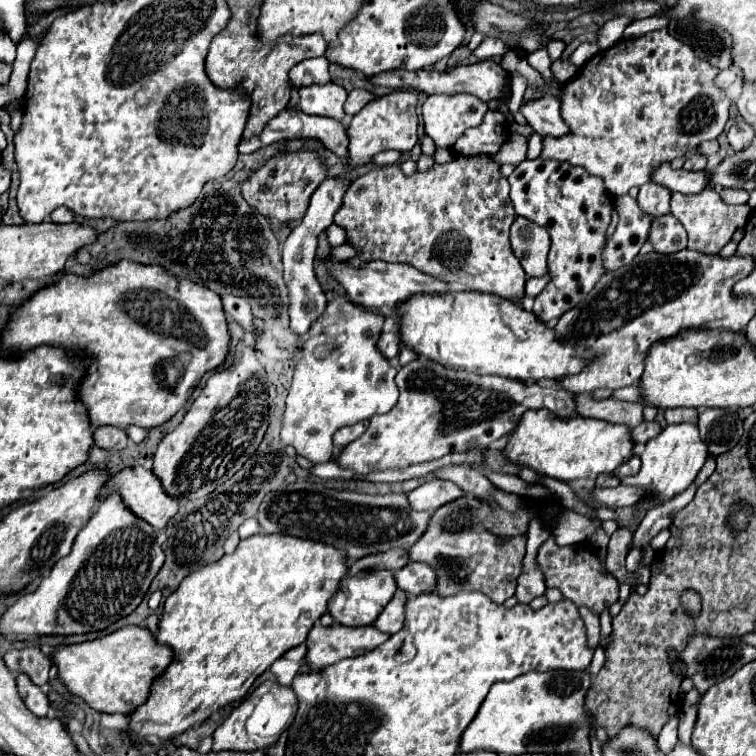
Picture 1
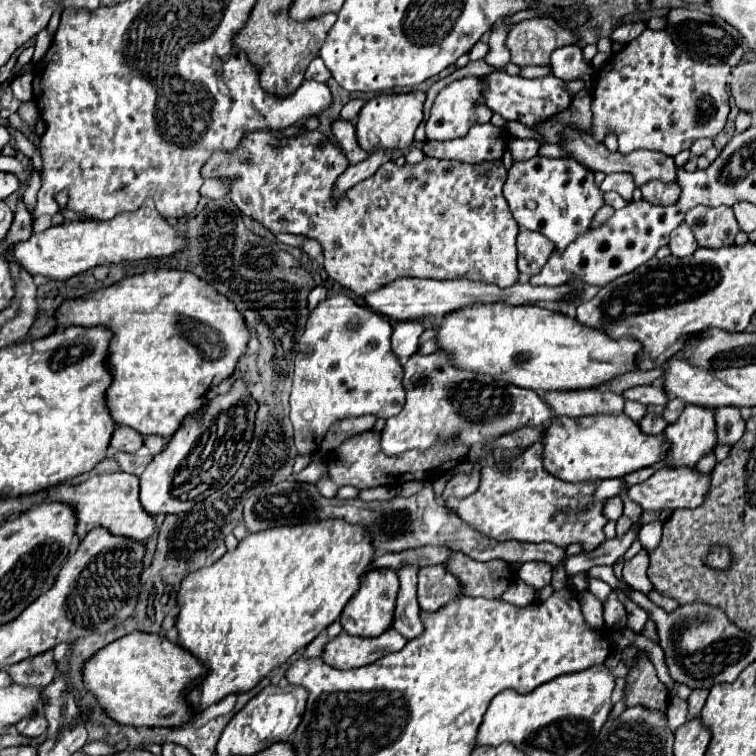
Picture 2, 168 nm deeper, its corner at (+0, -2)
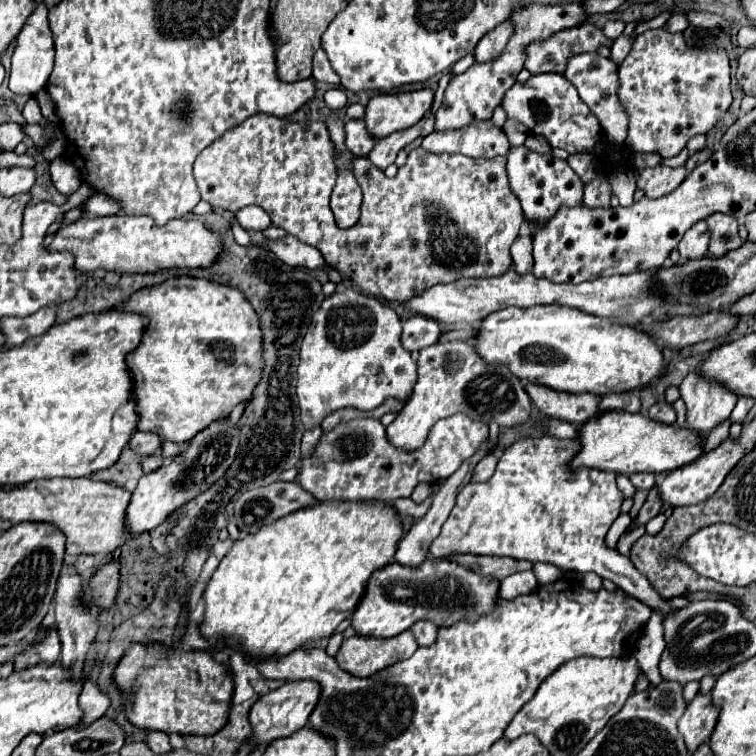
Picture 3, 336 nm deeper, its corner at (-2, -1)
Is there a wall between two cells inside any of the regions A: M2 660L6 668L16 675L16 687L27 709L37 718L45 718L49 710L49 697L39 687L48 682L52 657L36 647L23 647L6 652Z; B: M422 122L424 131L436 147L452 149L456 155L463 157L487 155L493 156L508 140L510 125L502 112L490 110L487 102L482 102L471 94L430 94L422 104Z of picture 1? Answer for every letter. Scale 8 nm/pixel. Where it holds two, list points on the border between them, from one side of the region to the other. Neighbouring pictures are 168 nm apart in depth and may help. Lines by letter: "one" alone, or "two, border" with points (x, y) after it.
A: two, border (15, 674), (24, 673), (39, 686)
B: two, border (489, 109), (477, 125), (469, 127), (452, 144), (452, 148)

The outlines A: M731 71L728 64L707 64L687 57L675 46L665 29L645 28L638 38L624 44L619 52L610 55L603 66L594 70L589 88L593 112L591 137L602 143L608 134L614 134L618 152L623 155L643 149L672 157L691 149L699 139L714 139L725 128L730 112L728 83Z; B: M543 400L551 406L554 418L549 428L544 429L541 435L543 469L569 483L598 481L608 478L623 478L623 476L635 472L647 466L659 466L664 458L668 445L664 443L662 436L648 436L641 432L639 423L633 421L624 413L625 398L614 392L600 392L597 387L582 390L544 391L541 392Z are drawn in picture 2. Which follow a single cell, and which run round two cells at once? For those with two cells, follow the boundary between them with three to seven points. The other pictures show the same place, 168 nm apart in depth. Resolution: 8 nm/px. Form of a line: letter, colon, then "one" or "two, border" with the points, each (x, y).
A: one
B: two, border (623, 413), (600, 413), (579, 417), (554, 415)

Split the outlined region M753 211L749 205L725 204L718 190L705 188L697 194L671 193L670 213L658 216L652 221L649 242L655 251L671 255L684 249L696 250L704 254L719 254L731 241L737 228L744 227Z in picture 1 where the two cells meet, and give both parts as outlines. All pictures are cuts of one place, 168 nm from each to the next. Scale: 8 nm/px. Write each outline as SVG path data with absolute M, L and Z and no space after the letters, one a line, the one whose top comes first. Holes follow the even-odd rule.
M705 188L697 194L671 193L670 214L675 216L687 231L687 249L704 254L719 254L721 249L731 241L737 228L744 227L753 211L749 205L725 204L718 190Z
M670 213L653 219L648 240L655 251L667 255L687 249L688 246L687 231Z

